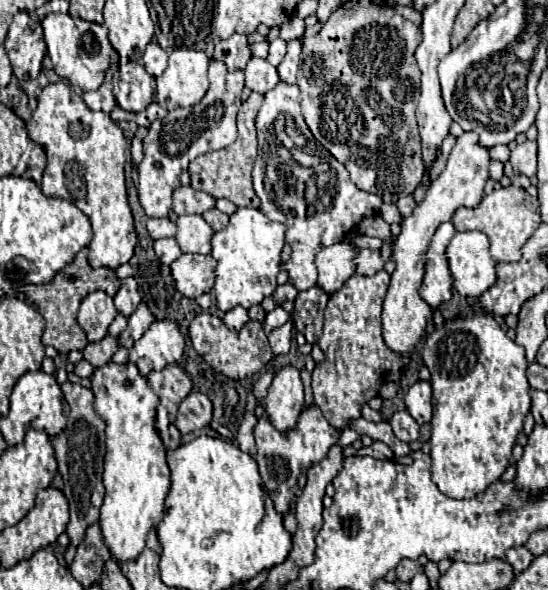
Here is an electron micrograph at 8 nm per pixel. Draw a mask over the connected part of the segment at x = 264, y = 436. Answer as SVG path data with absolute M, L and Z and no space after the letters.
M312 407L312 409L302 411L296 429L288 433L276 431L270 425L268 417L262 417L256 423L254 435L256 435L256 445L258 445L256 463L260 469L260 477L264 481L264 489L274 501L274 509L280 515L286 515L290 511L290 503L294 501L298 491L304 487L304 471L312 463L318 463L320 459L324 459L328 449L338 441L338 431L324 419L324 415L320 415L318 407Z

